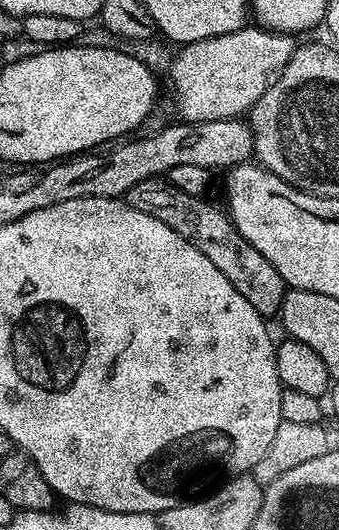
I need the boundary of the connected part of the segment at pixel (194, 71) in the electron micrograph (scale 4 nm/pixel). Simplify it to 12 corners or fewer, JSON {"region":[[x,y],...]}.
{"region":[[245,24],[181,45],[179,117],[247,115],[294,56],[293,35]]}

